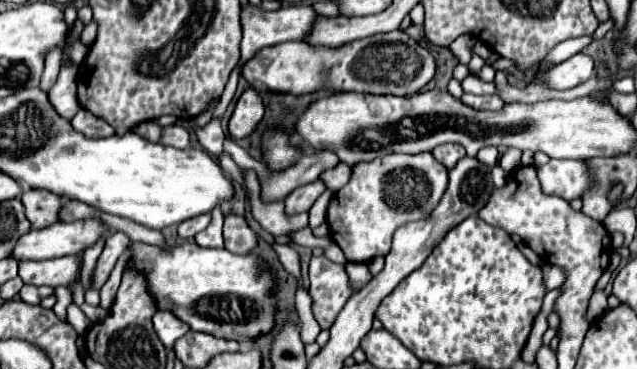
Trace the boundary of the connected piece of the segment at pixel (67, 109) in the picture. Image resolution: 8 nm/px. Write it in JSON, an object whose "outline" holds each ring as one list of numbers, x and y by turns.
{"outline":[[65,52,65,60,59,72,57,82,53,84,53,88,49,90,49,100,53,104,53,108,59,112,59,116,63,116,65,120,71,120,79,110,79,102,77,102,77,66,69,64,65,66,65,62,69,62,69,56]]}

